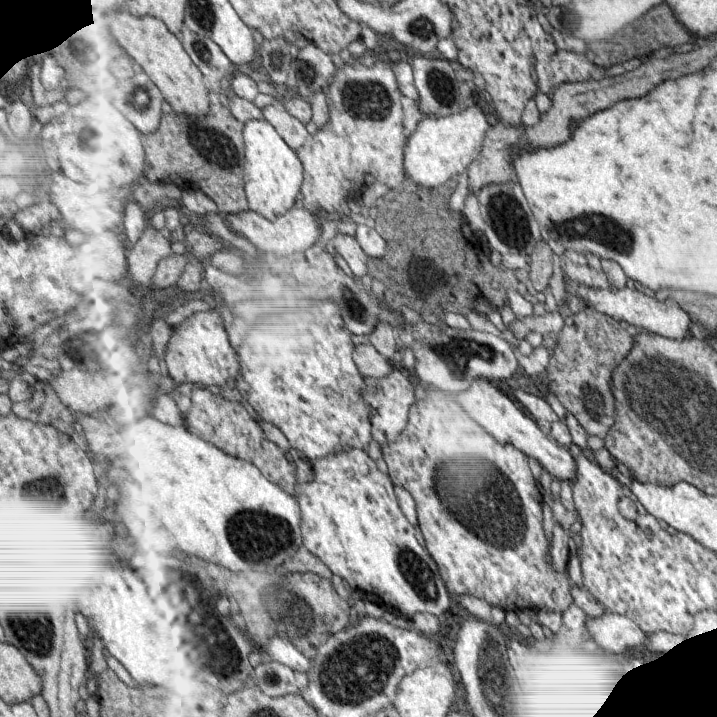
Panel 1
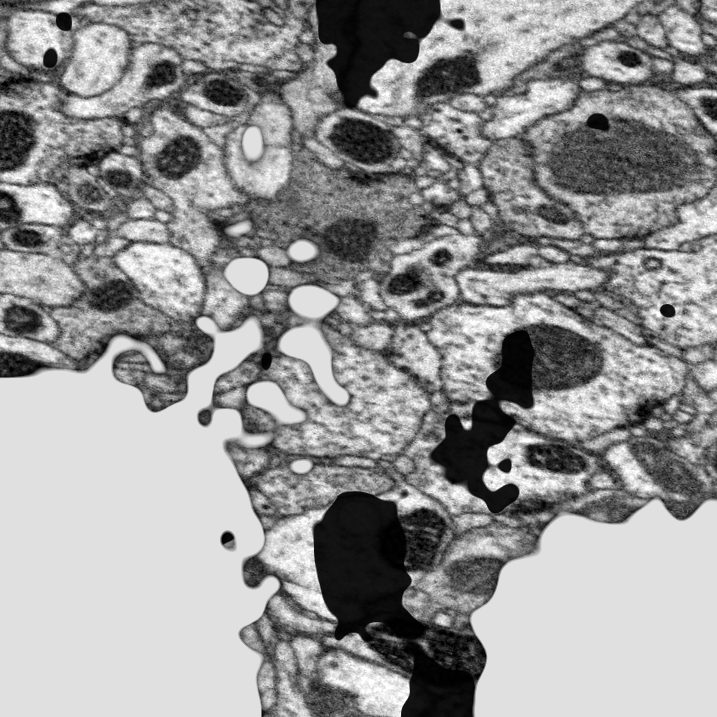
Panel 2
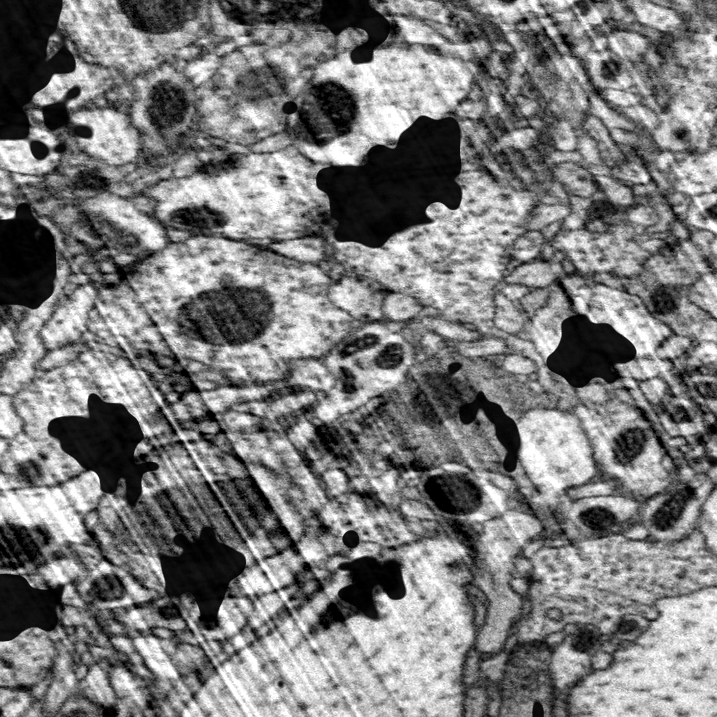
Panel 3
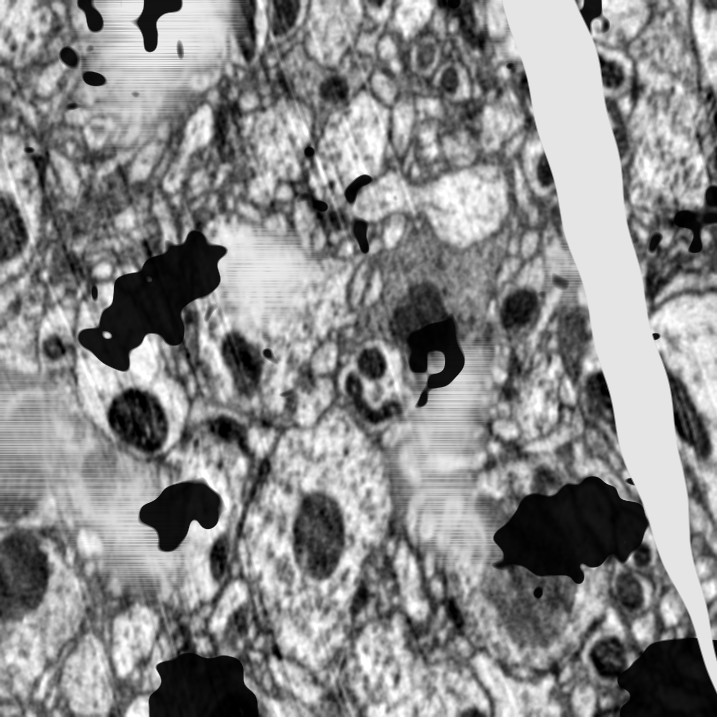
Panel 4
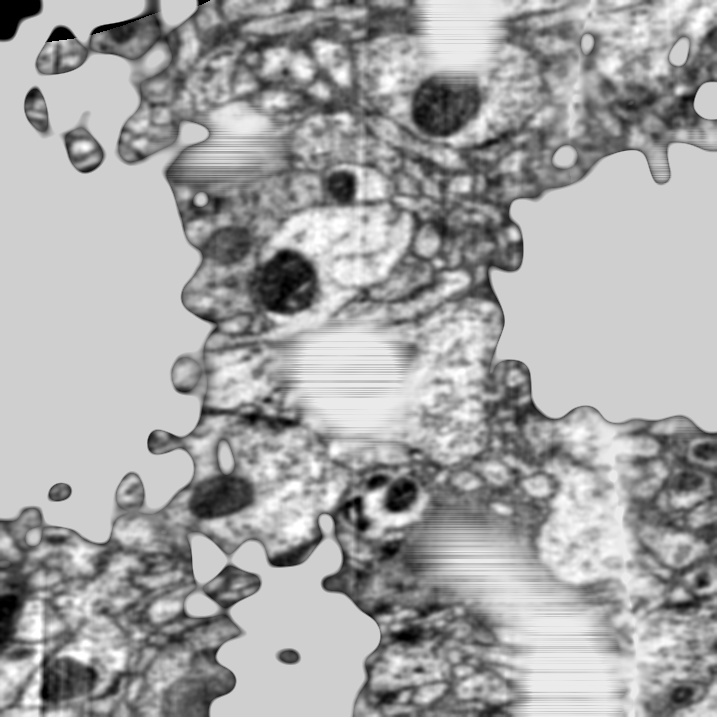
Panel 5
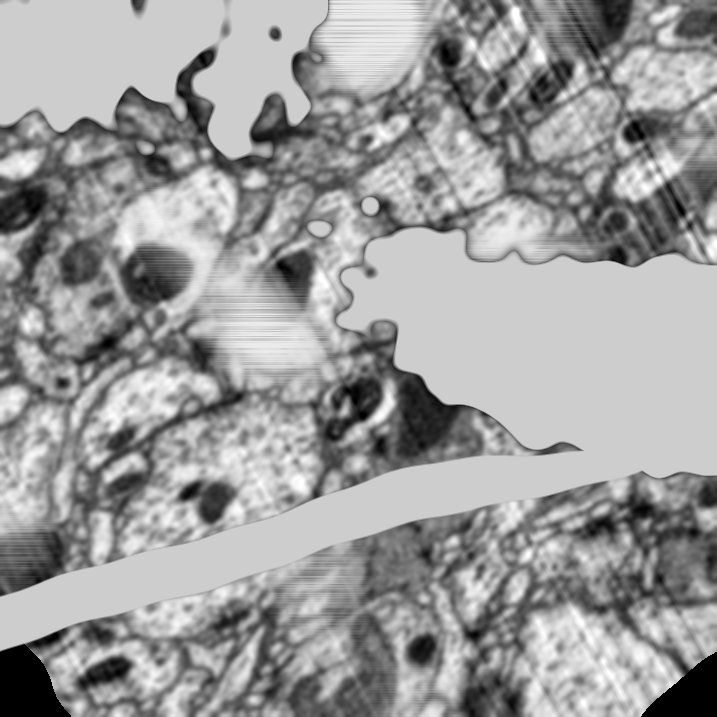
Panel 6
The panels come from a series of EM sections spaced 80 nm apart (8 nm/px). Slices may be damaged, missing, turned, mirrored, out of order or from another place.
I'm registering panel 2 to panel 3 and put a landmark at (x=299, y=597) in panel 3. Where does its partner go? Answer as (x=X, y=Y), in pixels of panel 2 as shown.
(x=529, y=67)

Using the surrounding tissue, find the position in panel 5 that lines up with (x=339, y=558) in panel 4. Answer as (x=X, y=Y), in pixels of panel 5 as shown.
(x=208, y=519)

